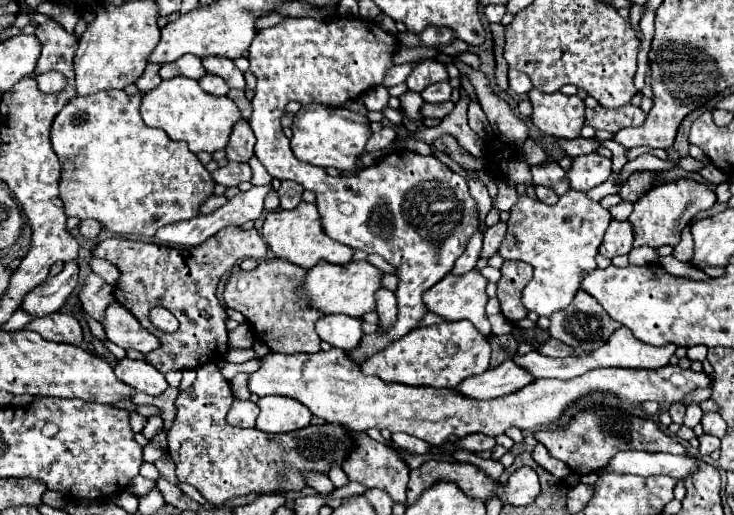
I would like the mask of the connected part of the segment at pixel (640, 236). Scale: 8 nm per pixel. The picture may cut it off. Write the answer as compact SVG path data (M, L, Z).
M680 179L662 183L658 187L652 187L638 203L634 203L634 211L628 217L628 221L634 227L634 247L662 247L662 245L676 245L680 241L680 233L686 227L686 223L698 213L706 211L716 203L714 191L710 191L704 183Z

